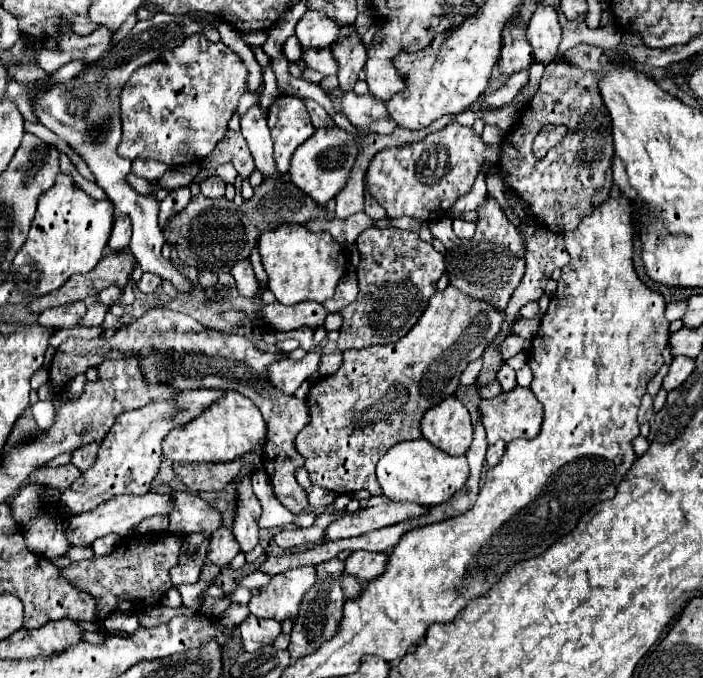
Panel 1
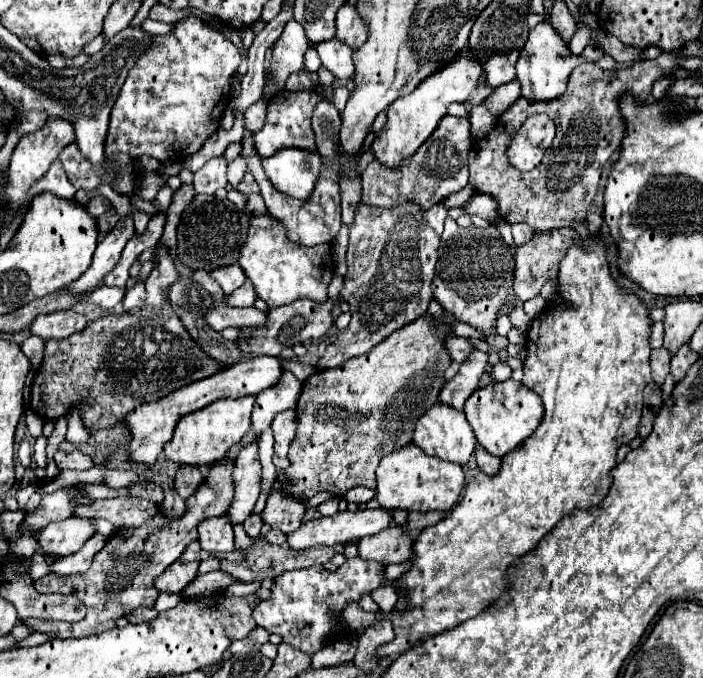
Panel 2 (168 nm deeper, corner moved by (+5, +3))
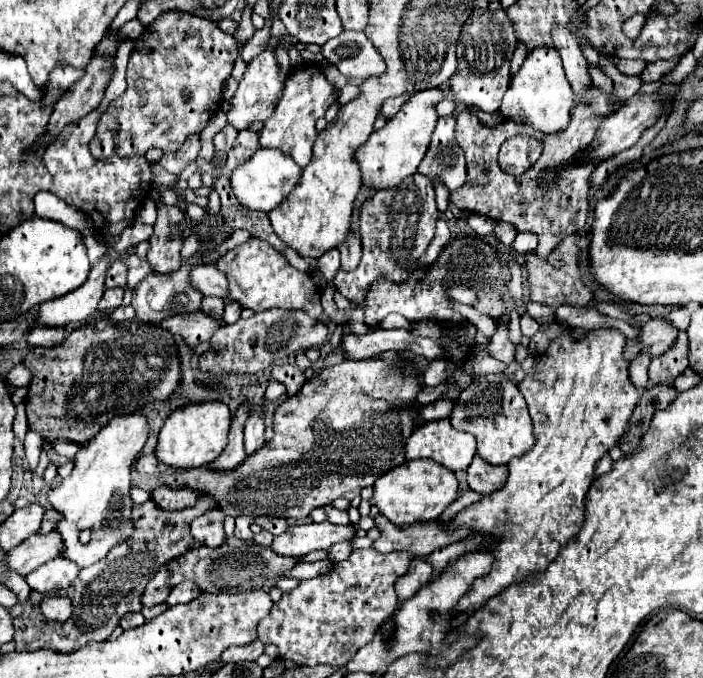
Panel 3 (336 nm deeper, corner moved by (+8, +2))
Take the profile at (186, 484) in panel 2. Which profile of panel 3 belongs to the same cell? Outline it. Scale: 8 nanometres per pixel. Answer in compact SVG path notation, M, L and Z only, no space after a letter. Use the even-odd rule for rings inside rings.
M159 486L153 490L151 500L161 508L161 510L183 510L191 508L197 502L197 494L189 488L169 488L169 486Z

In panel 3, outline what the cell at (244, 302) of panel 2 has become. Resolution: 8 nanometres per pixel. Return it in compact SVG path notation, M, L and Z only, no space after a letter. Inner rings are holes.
M225 302L225 324L233 324L237 322L241 316L241 308L235 302Z

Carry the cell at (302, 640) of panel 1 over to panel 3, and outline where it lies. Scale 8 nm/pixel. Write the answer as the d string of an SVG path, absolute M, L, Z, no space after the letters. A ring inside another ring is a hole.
M340 541L327 550L327 558L332 563L337 564L343 560L346 560L352 551L353 549L350 541Z

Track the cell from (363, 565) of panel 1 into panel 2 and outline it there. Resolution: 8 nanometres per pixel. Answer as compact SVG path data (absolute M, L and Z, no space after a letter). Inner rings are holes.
M390 525L372 537L364 537L358 543L358 555L364 561L376 561L380 565L404 563L412 555L412 537L402 527Z

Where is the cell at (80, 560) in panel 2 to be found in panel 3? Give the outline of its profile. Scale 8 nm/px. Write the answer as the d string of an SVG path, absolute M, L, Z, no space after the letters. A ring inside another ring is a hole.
M59 556L59 558L53 558L51 562L45 562L31 574L27 574L25 580L31 586L31 590L41 594L51 594L51 592L67 590L71 582L77 578L77 574L79 574L79 568L73 566L73 562L69 562L67 558Z

